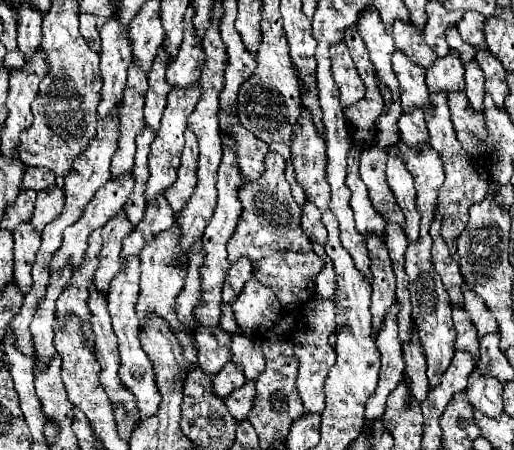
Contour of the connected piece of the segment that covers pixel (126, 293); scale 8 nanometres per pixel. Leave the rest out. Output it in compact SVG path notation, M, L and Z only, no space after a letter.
M130 258L130 266L126 266L126 270L120 270L118 278L114 278L114 282L110 282L108 312L112 316L112 328L118 336L120 360L122 360L120 378L124 382L124 386L130 388L132 394L136 396L136 406L140 410L140 418L148 418L158 408L160 394L158 394L158 386L154 380L154 366L152 366L148 354L142 350L142 344L138 338L140 330L138 330L138 318L134 314L134 306L136 306L136 298L138 298L138 274L140 274L138 258Z

